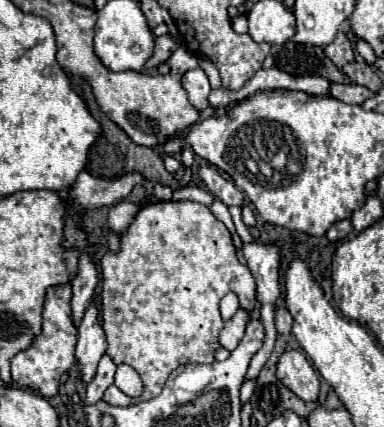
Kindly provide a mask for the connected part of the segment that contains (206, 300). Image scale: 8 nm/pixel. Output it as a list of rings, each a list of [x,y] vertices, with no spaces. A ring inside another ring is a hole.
[[[158,201],[158,203],[150,203],[150,205],[144,205],[138,215],[134,217],[134,221],[130,223],[128,231],[124,231],[120,235],[120,253],[106,253],[102,257],[102,275],[104,275],[104,283],[102,283],[102,319],[104,319],[104,331],[106,331],[106,339],[108,339],[108,355],[112,355],[114,363],[120,365],[120,363],[126,363],[134,369],[140,369],[140,379],[144,383],[144,393],[140,397],[128,397],[126,393],[122,393],[116,385],[110,385],[104,393],[104,401],[110,403],[110,405],[136,405],[136,403],[142,403],[142,401],[148,401],[152,397],[156,397],[168,375],[178,367],[178,365],[186,365],[186,363],[212,363],[214,361],[214,351],[220,347],[218,343],[218,333],[220,329],[224,327],[224,321],[220,317],[220,309],[218,309],[218,303],[220,299],[228,293],[228,291],[234,291],[240,299],[240,307],[252,311],[254,305],[256,305],[256,283],[254,283],[254,277],[250,273],[250,269],[246,265],[242,265],[238,259],[236,259],[236,251],[234,251],[234,243],[232,243],[232,235],[230,231],[226,229],[226,225],[222,221],[218,221],[210,207],[206,205],[200,205],[200,203],[192,203],[192,201]]]

